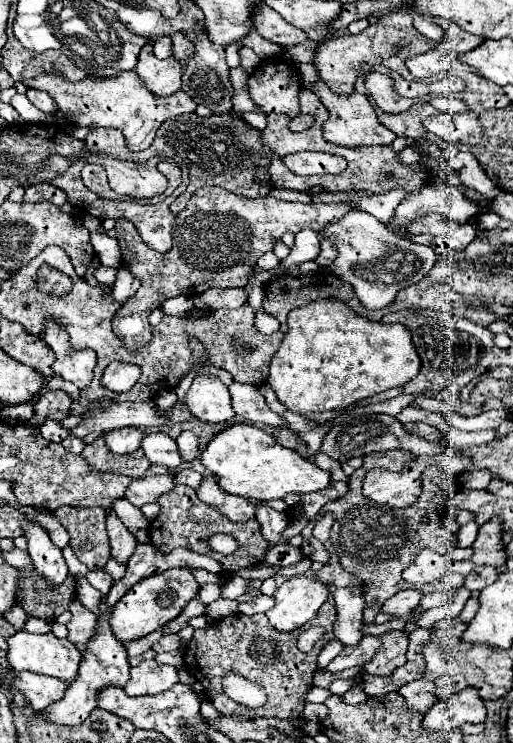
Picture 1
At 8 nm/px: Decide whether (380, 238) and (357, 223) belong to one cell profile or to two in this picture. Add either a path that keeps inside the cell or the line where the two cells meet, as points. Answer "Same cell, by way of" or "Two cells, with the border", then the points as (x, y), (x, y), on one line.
Same cell, by way of (370, 228)

